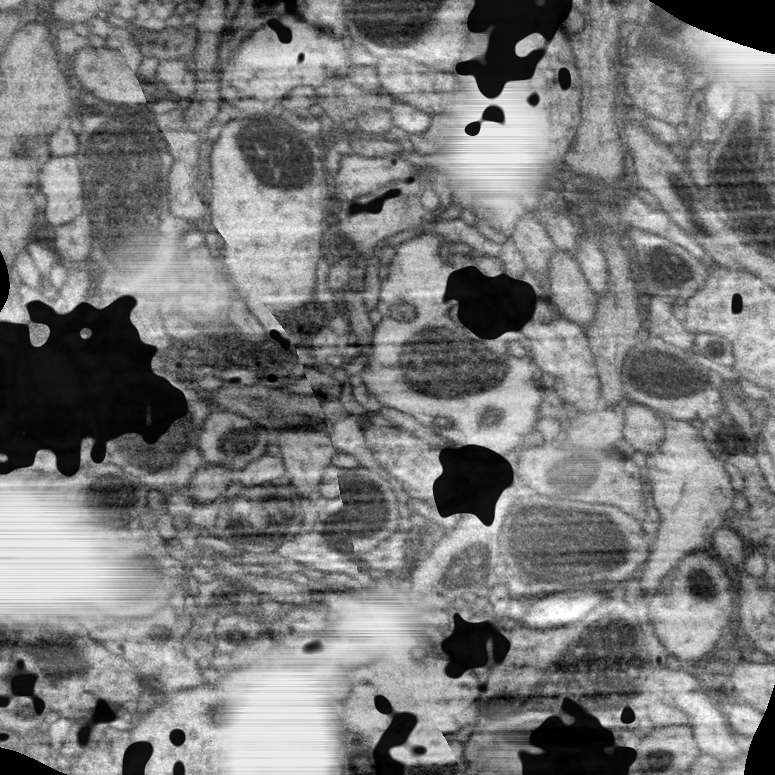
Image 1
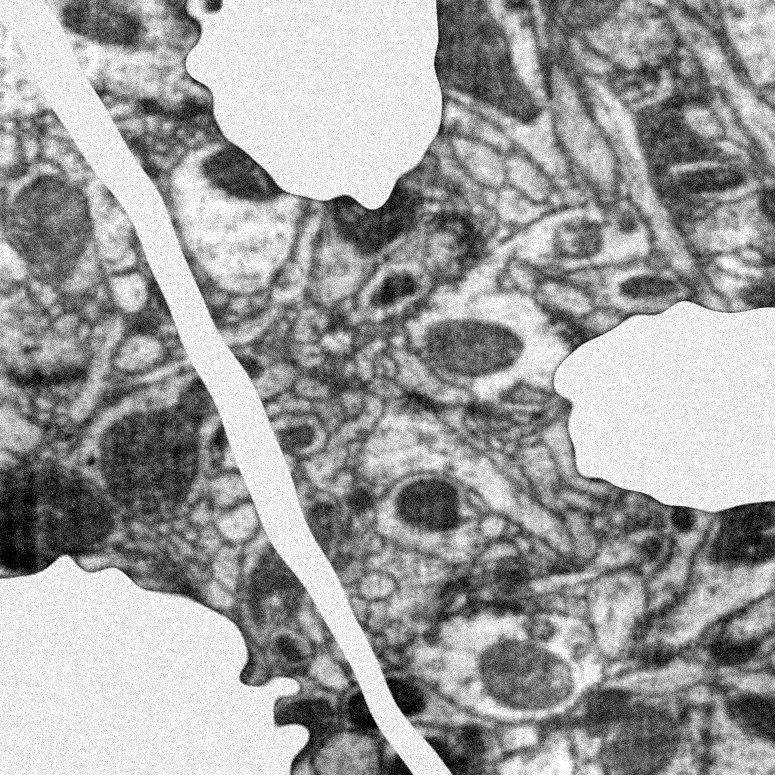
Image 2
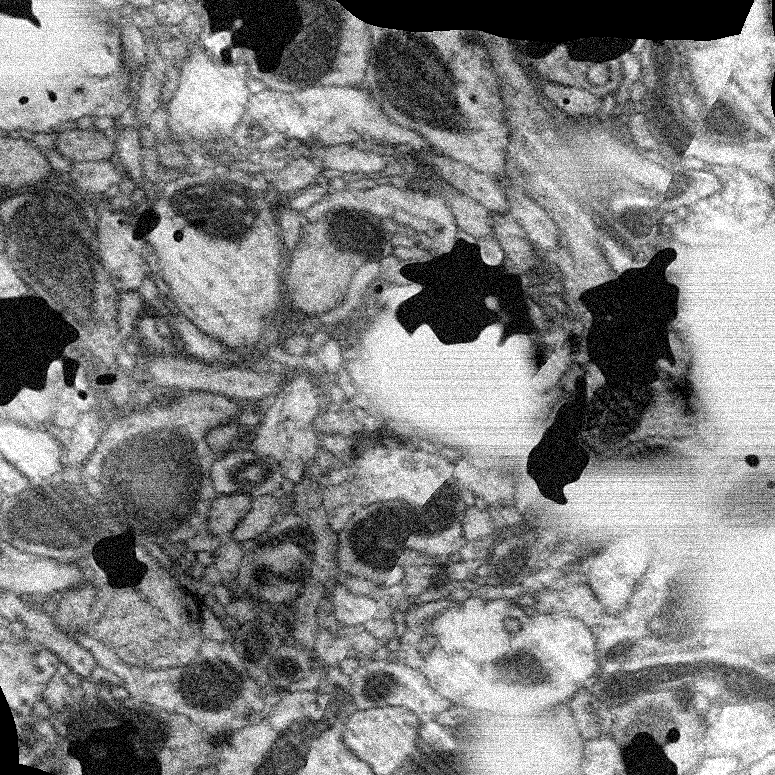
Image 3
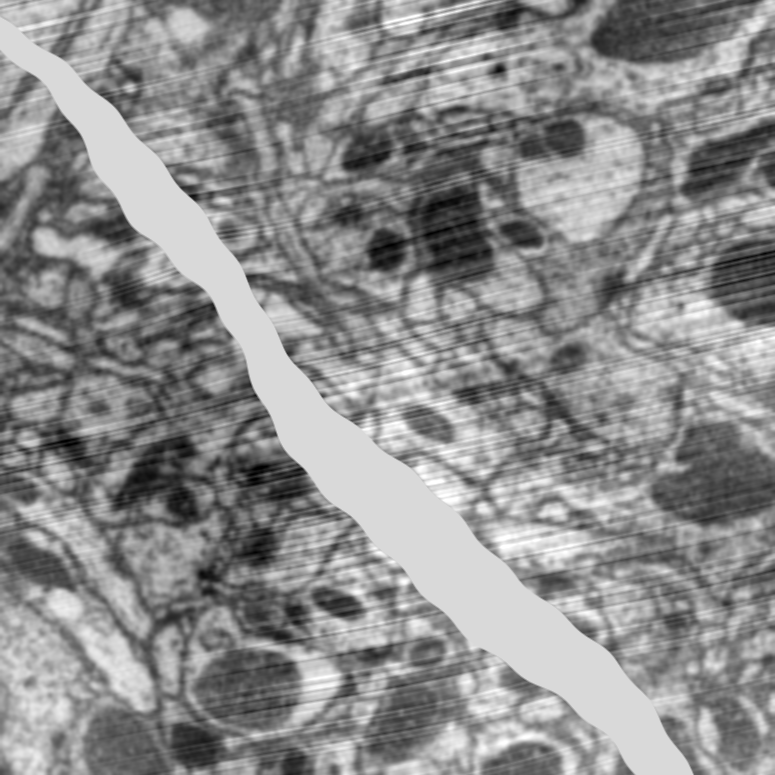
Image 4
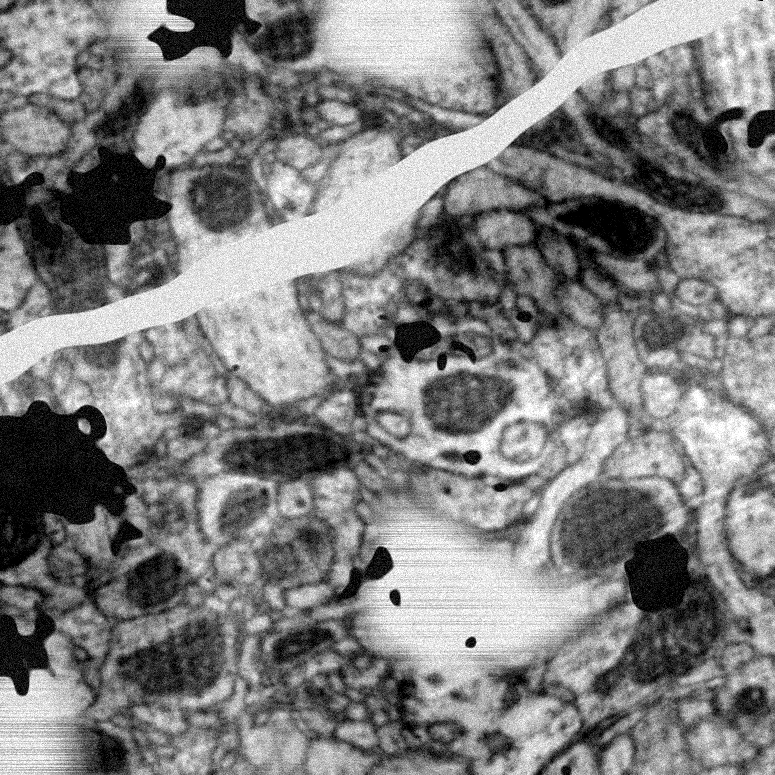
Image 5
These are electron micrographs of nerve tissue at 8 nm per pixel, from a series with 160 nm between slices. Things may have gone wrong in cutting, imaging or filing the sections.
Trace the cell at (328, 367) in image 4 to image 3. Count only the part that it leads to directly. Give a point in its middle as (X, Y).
(391, 543)

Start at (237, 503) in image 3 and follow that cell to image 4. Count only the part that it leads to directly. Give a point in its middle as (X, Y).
(527, 424)

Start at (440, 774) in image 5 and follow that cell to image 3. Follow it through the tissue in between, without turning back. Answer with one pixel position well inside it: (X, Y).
(383, 738)

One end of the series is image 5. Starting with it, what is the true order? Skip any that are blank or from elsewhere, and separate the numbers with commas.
5, 1, 3, 2, 4

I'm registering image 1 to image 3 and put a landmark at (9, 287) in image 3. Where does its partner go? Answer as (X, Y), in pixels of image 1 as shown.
(72, 189)

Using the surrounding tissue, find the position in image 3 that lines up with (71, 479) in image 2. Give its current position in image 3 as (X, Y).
(77, 487)

